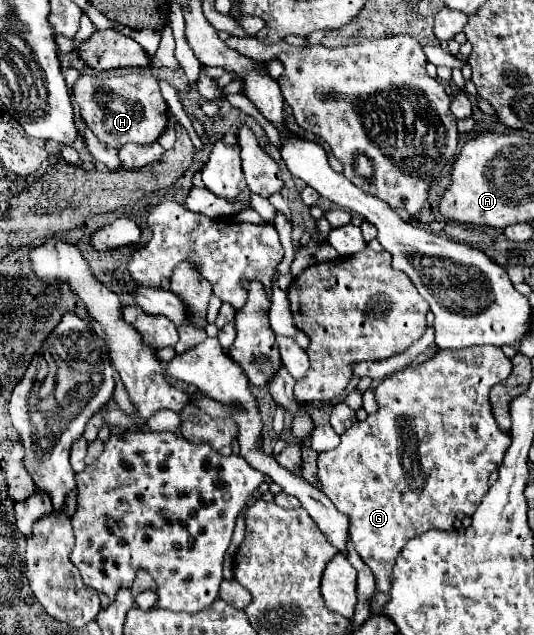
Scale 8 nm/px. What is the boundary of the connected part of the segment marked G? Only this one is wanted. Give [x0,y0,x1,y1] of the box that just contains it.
[317,345,511,593]

